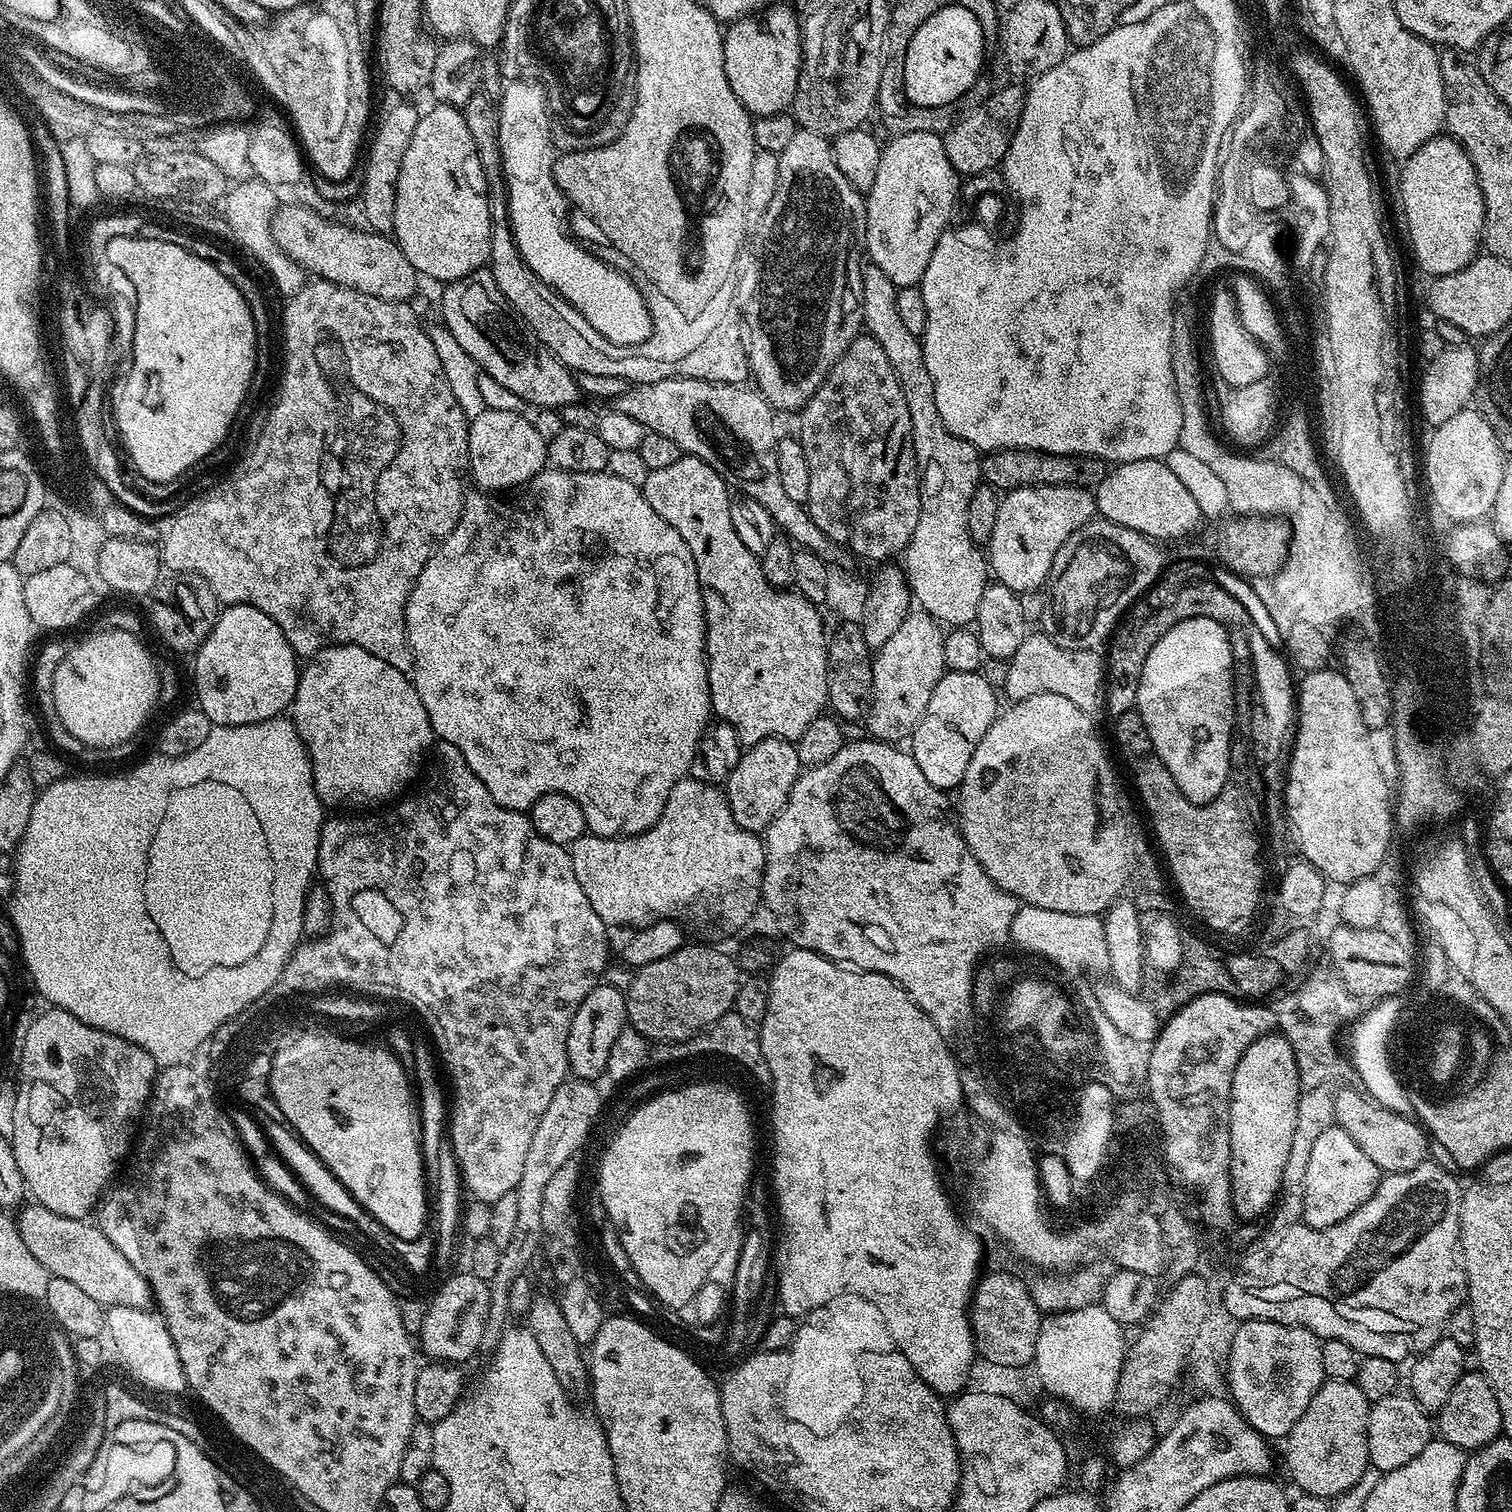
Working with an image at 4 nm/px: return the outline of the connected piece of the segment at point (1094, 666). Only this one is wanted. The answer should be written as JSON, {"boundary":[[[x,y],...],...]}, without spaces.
{"boundary":[[[1029,634],[1008,661],[1003,695],[1015,702],[1034,694],[1062,694],[1062,698],[1070,698],[1078,710],[1095,713],[1095,708],[1100,702],[1102,704],[1102,693],[1106,688],[1106,664],[1100,654],[1090,648],[1063,648],[1049,636]]]}

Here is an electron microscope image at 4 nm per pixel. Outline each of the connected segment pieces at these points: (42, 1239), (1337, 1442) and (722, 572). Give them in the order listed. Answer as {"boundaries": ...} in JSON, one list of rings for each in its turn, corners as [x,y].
{"boundaries":[[[[28,1202],[19,1209],[20,1216],[15,1217],[16,1229],[26,1242],[26,1250],[42,1262],[49,1277],[57,1276],[74,1282],[82,1291],[94,1298],[94,1302],[105,1306],[126,1306],[127,1308],[151,1309],[154,1304],[152,1287],[130,1266],[130,1258],[106,1238],[106,1234],[95,1223],[88,1224],[87,1219],[75,1220],[54,1214],[46,1206]]],[[[1325,1379],[1314,1394],[1314,1398],[1310,1398],[1310,1406],[1302,1410],[1302,1418],[1294,1422],[1294,1426],[1283,1441],[1284,1464],[1303,1495],[1335,1498],[1350,1490],[1362,1478],[1362,1474],[1370,1466],[1366,1442],[1369,1407],[1370,1401],[1366,1398],[1366,1394],[1362,1394],[1360,1387],[1351,1380]]],[[[681,455],[678,462],[649,472],[642,491],[656,513],[682,534],[682,542],[686,542],[694,558],[704,599],[704,654],[708,657],[713,713],[736,731],[744,746],[772,736],[795,742],[802,730],[825,711],[828,703],[828,636],[820,617],[821,609],[795,590],[778,590],[766,582],[761,557],[746,550],[738,534],[734,534],[729,485],[706,462],[696,456]]]]}

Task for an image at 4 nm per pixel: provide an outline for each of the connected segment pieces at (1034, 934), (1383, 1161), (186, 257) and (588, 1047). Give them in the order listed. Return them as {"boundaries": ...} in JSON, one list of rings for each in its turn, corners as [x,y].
{"boundaries":[[[[1024,904],[1016,912],[1016,939],[1019,945],[1047,953],[1057,960],[1060,972],[1108,972],[1110,954],[1106,954],[1106,930],[1100,916],[1062,914],[1058,910],[1042,910],[1038,906]]],[[[1344,1090],[1335,1093],[1335,1123],[1346,1130],[1350,1138],[1354,1138],[1362,1154],[1366,1154],[1366,1158],[1370,1158],[1370,1162],[1374,1162],[1381,1173],[1409,1172],[1429,1159],[1429,1137],[1411,1115],[1403,1116],[1403,1111],[1379,1104],[1364,1090]]],[[[141,234],[132,237],[113,238],[106,246],[105,252],[112,252],[112,259],[116,264],[125,267],[128,276],[136,280],[136,288],[140,288],[140,332],[136,332],[136,360],[133,364],[127,365],[128,377],[124,380],[124,385],[120,388],[120,397],[116,400],[114,407],[114,419],[116,432],[119,439],[124,439],[124,448],[128,451],[128,456],[132,459],[132,464],[148,480],[153,480],[156,484],[164,484],[167,480],[176,480],[187,468],[195,466],[199,460],[204,460],[220,443],[224,440],[224,435],[228,432],[228,427],[232,424],[232,419],[240,412],[240,407],[244,404],[244,399],[248,396],[248,387],[252,384],[252,375],[256,372],[256,323],[250,314],[250,306],[245,302],[243,294],[230,282],[230,278],[223,276],[218,269],[210,262],[198,258],[188,249],[172,244],[169,240],[158,240],[149,238]]],[[[601,982],[594,990],[590,990],[590,994],[586,994],[586,998],[582,998],[574,1014],[574,1022],[570,1022],[570,1034],[568,1035],[568,1066],[575,1079],[596,1082],[599,1081],[599,1076],[605,1075],[610,1052],[614,1049],[614,1042],[618,1042],[618,1034],[626,1026],[627,1019],[628,1002],[625,993],[619,988]]]]}

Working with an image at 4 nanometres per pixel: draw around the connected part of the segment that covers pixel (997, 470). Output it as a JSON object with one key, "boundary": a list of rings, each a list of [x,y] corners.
{"boundary":[[[1029,448],[988,450],[983,453],[980,461],[980,475],[983,483],[1001,493],[1013,492],[1015,488],[1037,488],[1043,484],[1092,490],[1104,481],[1109,471],[1109,465],[1099,460],[1097,456],[1063,456],[1049,452],[1042,453]]]}

